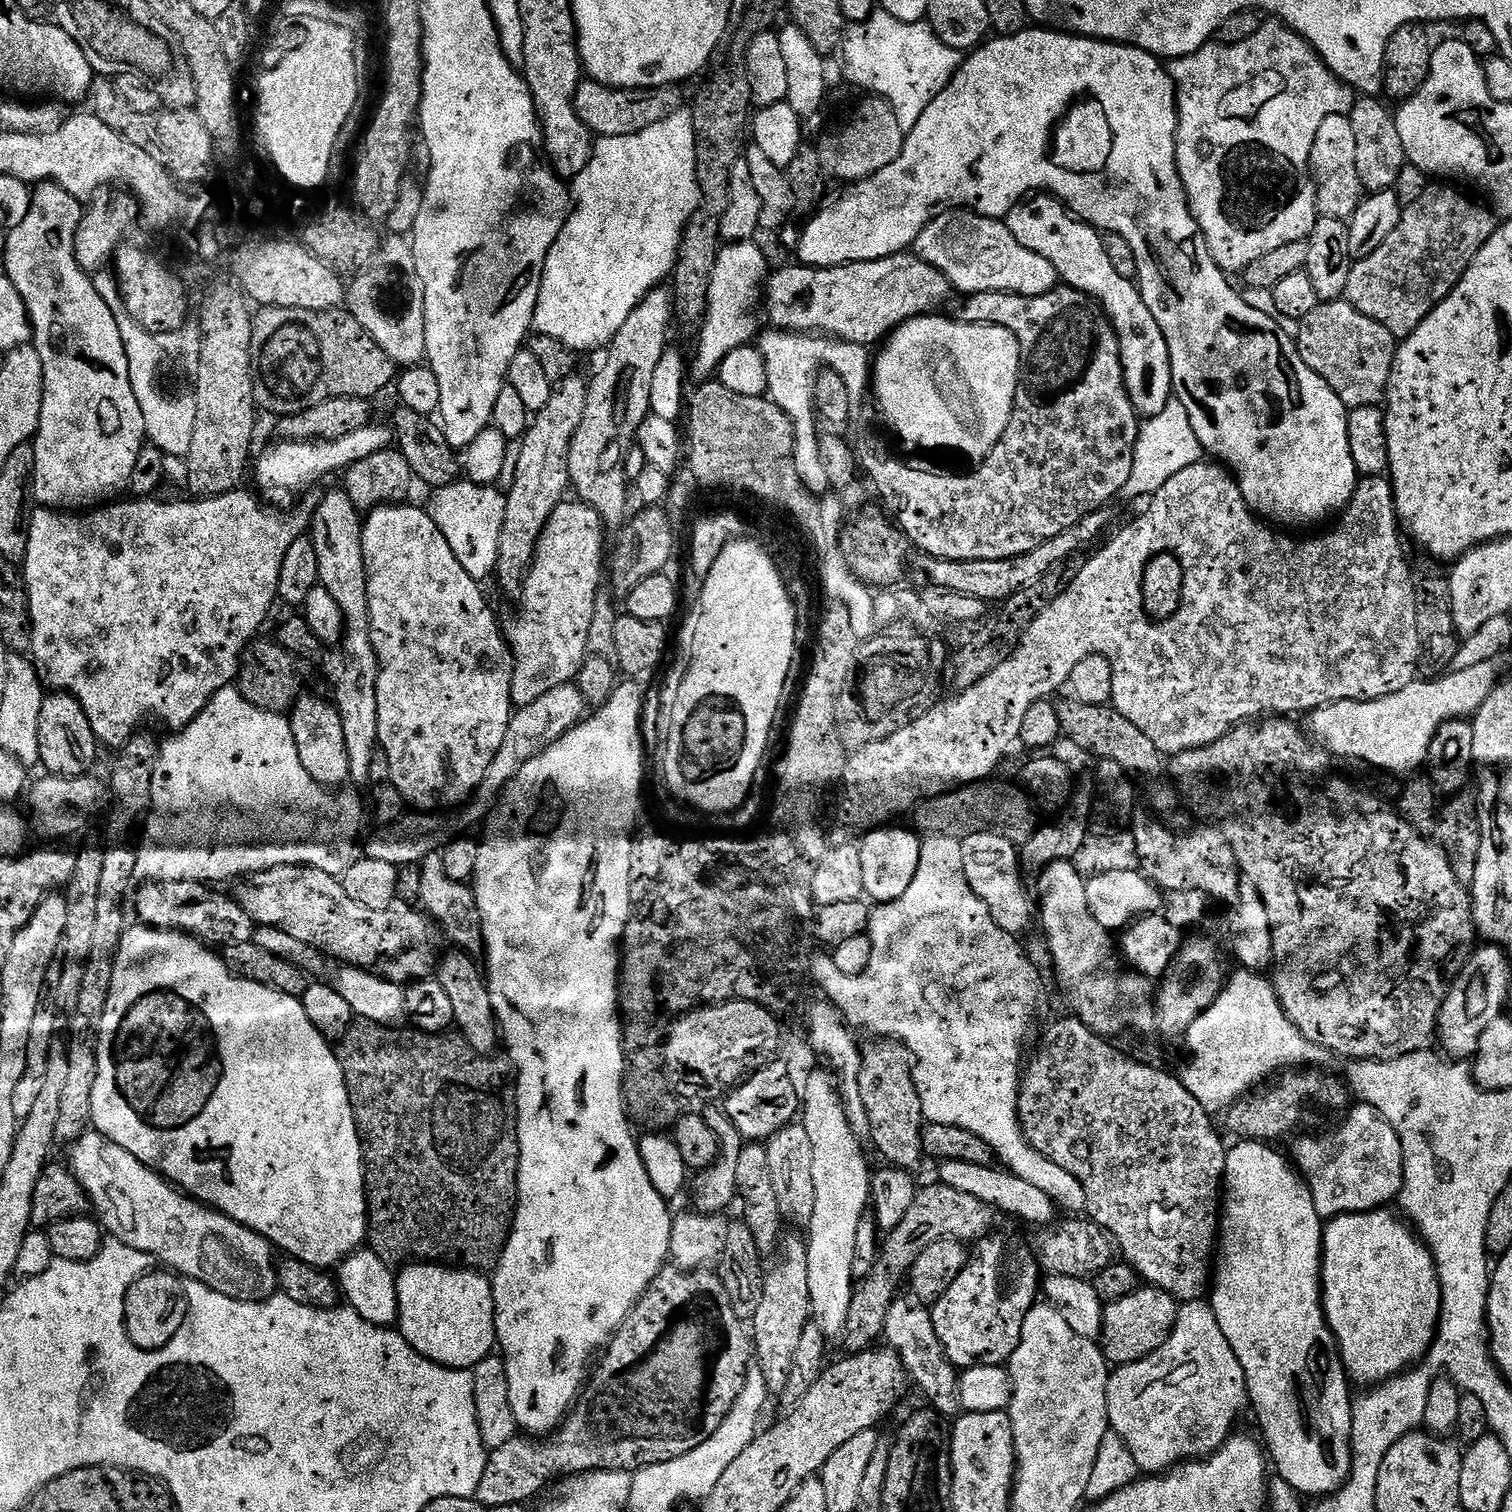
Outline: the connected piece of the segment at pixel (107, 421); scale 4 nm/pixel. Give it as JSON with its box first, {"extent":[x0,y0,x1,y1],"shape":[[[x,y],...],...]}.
{"extent":[3,182,146,510],"shape":[[[51,182],[35,185],[32,188],[32,205],[22,218],[18,226],[14,226],[7,233],[8,241],[4,244],[4,268],[3,271],[14,282],[14,290],[22,298],[22,302],[28,311],[28,320],[32,324],[32,339],[38,358],[42,362],[42,374],[44,375],[44,401],[40,411],[40,425],[34,437],[36,450],[36,475],[30,484],[30,492],[37,505],[57,510],[91,510],[97,507],[98,502],[108,502],[113,499],[115,492],[120,492],[129,487],[134,474],[134,462],[138,462],[138,454],[144,449],[146,437],[144,432],[141,407],[134,398],[133,387],[130,386],[129,367],[126,362],[126,352],[123,349],[122,337],[118,332],[118,325],[110,312],[106,302],[92,285],[93,277],[83,272],[78,266],[74,254],[74,238],[78,234],[78,226],[86,214],[86,208],[81,201],[76,200],[62,186]]]}

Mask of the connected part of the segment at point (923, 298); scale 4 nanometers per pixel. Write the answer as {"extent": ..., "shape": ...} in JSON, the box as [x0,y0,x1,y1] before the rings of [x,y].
{"extent":[766,251,954,345],"shape":[[[907,251],[836,268],[795,267],[773,271],[766,281],[769,325],[776,330],[827,334],[848,344],[879,345],[905,320],[943,309],[940,307],[954,296],[952,283],[942,270]]]}

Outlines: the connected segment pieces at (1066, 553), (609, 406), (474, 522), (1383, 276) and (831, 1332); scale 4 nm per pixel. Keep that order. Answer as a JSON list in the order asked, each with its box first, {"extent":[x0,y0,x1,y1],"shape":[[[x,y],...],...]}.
[{"extent":[924,511,1108,606],"shape":[[[1107,511],[1091,512],[1086,514],[1074,526],[1062,530],[1062,534],[1054,534],[1042,546],[1030,550],[1026,554],[1018,554],[1010,558],[994,558],[993,560],[933,560],[925,559],[924,572],[929,576],[935,587],[945,592],[966,594],[966,598],[978,598],[983,604],[989,606],[999,605],[1014,594],[1026,590],[1038,578],[1042,578],[1048,571],[1054,570],[1060,563],[1079,557],[1083,548],[1088,548],[1108,528]]]},{"extent":[568,287,673,529],"shape":[[[667,287],[653,288],[650,294],[646,294],[646,298],[642,298],[642,302],[638,302],[638,306],[634,306],[630,318],[626,318],[622,330],[614,334],[612,343],[606,349],[608,361],[597,370],[596,377],[591,377],[586,398],[586,414],[582,414],[582,426],[578,426],[570,442],[568,479],[571,487],[574,492],[576,488],[577,494],[580,495],[577,497],[593,508],[609,529],[619,529],[629,515],[630,481],[624,472],[624,458],[629,448],[633,447],[636,432],[642,422],[650,415],[650,390],[654,382],[654,370],[669,347],[668,323],[672,324],[673,320],[673,293]]]},{"extent":[426,478,507,582],"shape":[[[467,478],[457,479],[455,484],[445,484],[437,487],[432,496],[432,501],[426,504],[428,517],[442,530],[442,538],[450,542],[450,550],[454,550],[454,558],[462,562],[462,570],[470,574],[470,578],[484,582],[487,576],[491,577],[496,570],[498,562],[498,542],[502,538],[502,522],[506,518],[507,495],[499,492],[499,487],[473,484]]]},{"extent":[1343,186,1498,338],"shape":[[[1430,186],[1418,202],[1407,205],[1400,213],[1398,226],[1390,230],[1390,238],[1370,254],[1370,258],[1355,261],[1350,270],[1350,279],[1346,282],[1343,299],[1353,304],[1366,318],[1374,318],[1390,334],[1397,338],[1409,336],[1427,316],[1458,286],[1462,274],[1474,262],[1478,250],[1490,242],[1496,232],[1498,219],[1492,209],[1483,204],[1475,204],[1468,196],[1455,192],[1455,187]]]},{"extent":[802,1071,873,1338],"shape":[[[823,1071],[810,1073],[808,1081],[802,1084],[802,1123],[806,1134],[810,1134],[810,1143],[814,1145],[814,1214],[811,1223],[806,1226],[806,1243],[812,1316],[825,1337],[832,1338],[843,1333],[846,1318],[850,1314],[850,1302],[854,1291],[854,1246],[858,1238],[858,1222],[862,1222],[870,1208],[873,1173],[868,1172],[868,1160],[860,1149],[861,1137],[852,1131],[848,1110],[844,1106],[844,1097],[837,1081],[831,1071]]]}]

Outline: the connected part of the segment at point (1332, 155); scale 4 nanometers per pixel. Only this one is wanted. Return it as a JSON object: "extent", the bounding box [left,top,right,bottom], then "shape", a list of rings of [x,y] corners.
{"extent":[1308,115,1366,221],"shape":[[[1351,115],[1331,116],[1322,122],[1322,126],[1318,126],[1308,163],[1312,178],[1316,181],[1317,213],[1326,218],[1351,221],[1360,201],[1366,196],[1365,186],[1358,178],[1358,142],[1354,139]]]}

